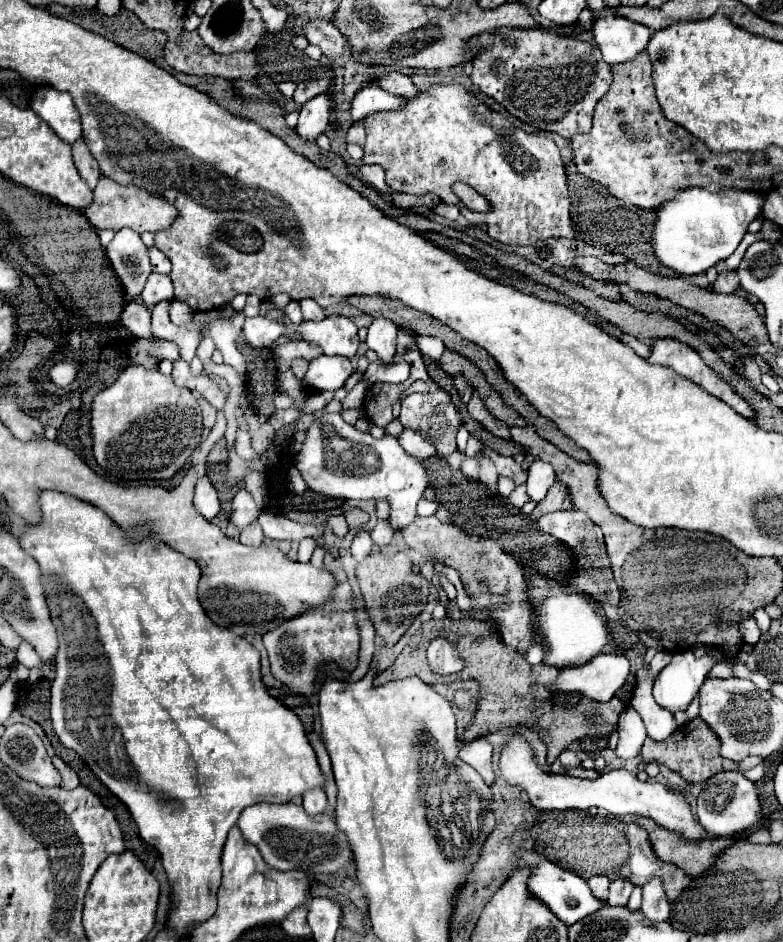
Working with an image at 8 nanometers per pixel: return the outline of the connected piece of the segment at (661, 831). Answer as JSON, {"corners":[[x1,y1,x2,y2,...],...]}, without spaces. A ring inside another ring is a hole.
{"corners":[[636,818,636,822,650,832,650,840,654,846,654,852,660,860,672,862,686,870,692,876,704,874,714,862,716,856,734,844,732,838,704,838,704,840,684,840,676,832,668,832,666,828,660,828,660,824,648,820,648,818]]}

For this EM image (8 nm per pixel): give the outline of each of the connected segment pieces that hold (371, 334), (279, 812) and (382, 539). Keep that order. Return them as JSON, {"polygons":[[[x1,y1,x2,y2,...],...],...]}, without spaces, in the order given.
{"polygons":[[[378,316,372,320,368,328,366,346,376,350,378,358,388,364,392,362,396,352,396,334,398,334,398,326,392,324,392,320,382,320,382,316]],[[292,802,280,806,278,804,248,806,246,810,242,810,236,826,240,828,242,836,260,850,266,864,270,864,276,870,302,870,308,874,336,872,344,864,352,862,350,846,344,834,336,828,334,818,328,814,308,816,302,806,294,806]],[[380,520,370,533,374,544,385,546,390,543,394,535,394,530,388,520]]]}

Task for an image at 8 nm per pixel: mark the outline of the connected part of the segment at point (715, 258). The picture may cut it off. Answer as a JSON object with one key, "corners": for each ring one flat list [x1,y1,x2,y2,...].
{"corners":[[684,188,654,212,656,222,650,236,650,246,658,262,680,274,700,274,736,250,748,230,748,224,762,212,762,198,756,192,734,188,728,192]]}

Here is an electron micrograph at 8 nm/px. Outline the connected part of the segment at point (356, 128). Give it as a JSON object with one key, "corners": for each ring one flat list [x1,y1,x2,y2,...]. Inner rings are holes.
{"corners":[[360,120,354,122,354,126,350,126,350,130,348,130,348,134,346,134,346,142,348,142,348,144,358,144,358,146,364,148,364,144,366,144,366,133]]}

